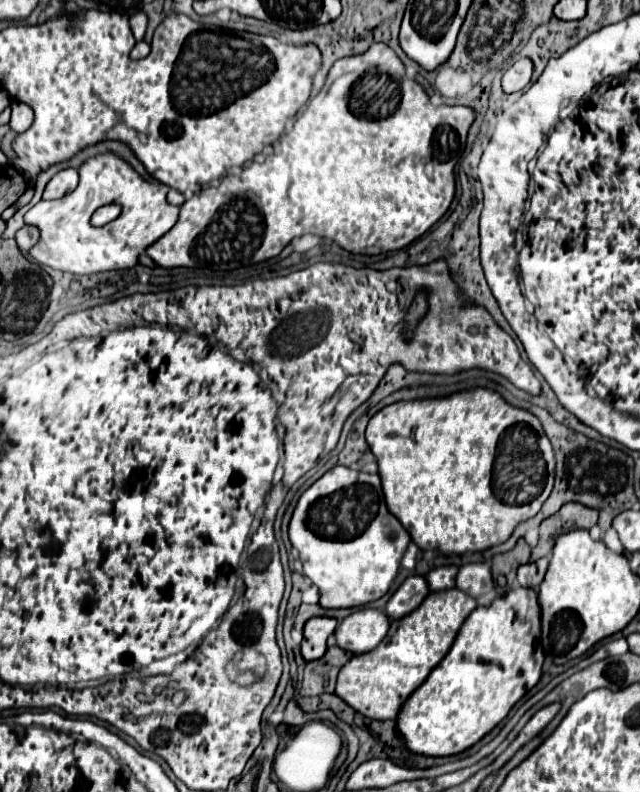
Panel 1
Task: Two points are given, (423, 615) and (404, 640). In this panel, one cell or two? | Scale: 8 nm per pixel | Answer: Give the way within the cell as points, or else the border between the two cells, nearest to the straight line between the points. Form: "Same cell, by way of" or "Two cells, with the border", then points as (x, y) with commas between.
Same cell, by way of (405, 623)

